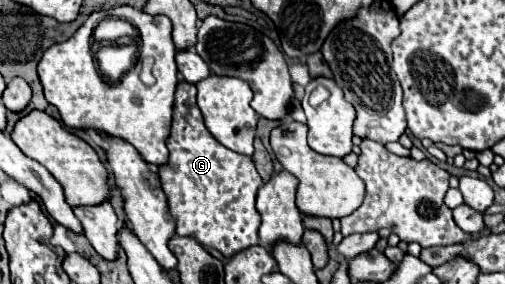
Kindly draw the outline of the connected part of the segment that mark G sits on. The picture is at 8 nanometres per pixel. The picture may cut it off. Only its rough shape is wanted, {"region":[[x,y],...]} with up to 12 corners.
{"region":[[176,90],[160,182],[178,236],[224,258],[258,244],[250,156]]}

